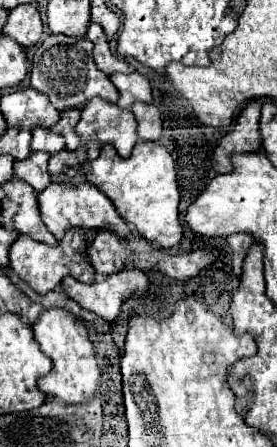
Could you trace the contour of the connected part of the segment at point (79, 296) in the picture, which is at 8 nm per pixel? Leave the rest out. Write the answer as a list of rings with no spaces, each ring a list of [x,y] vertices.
[[[122,269],[106,277],[98,275],[94,283],[82,283],[74,277],[64,277],[62,287],[66,295],[80,307],[112,323],[120,313],[122,301],[130,293],[142,295],[148,289],[148,277],[138,269]]]

